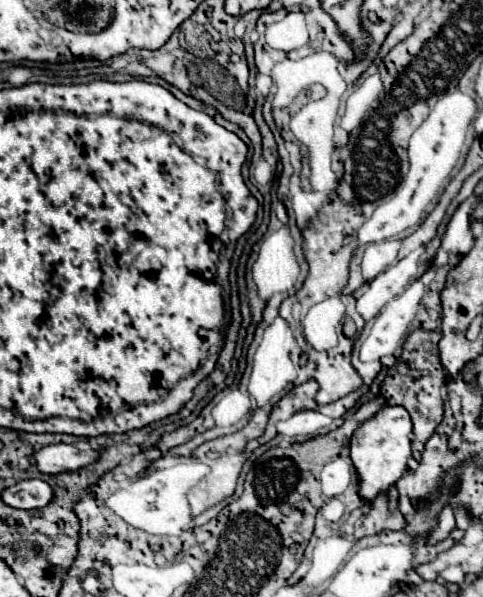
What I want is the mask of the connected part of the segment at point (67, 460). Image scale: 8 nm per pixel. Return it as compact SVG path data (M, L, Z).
M51 444L35 452L35 464L45 474L61 474L71 470L81 470L97 462L97 450L79 450L73 444Z

